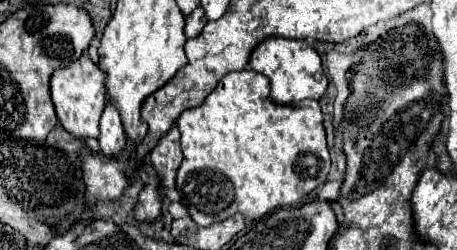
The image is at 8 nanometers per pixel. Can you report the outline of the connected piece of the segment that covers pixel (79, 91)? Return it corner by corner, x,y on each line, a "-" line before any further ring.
83,53
75,63
65,69
59,69
51,77
51,97
61,125
83,139
99,137
99,119
105,109
105,73

